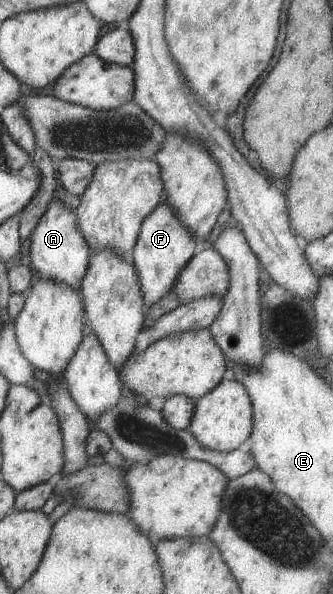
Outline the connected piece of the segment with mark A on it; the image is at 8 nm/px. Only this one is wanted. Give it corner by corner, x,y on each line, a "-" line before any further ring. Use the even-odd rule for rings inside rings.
61,190
55,194
56,197
47,204
43,216
39,218
37,226
33,228
30,235
29,248
29,267
39,278
47,278
53,280
55,284
65,284
73,290
80,290
85,270
87,270
87,262
90,258
90,250
85,244
85,240
81,238
81,232
77,230
77,220
72,210
69,210
63,202
61,202

